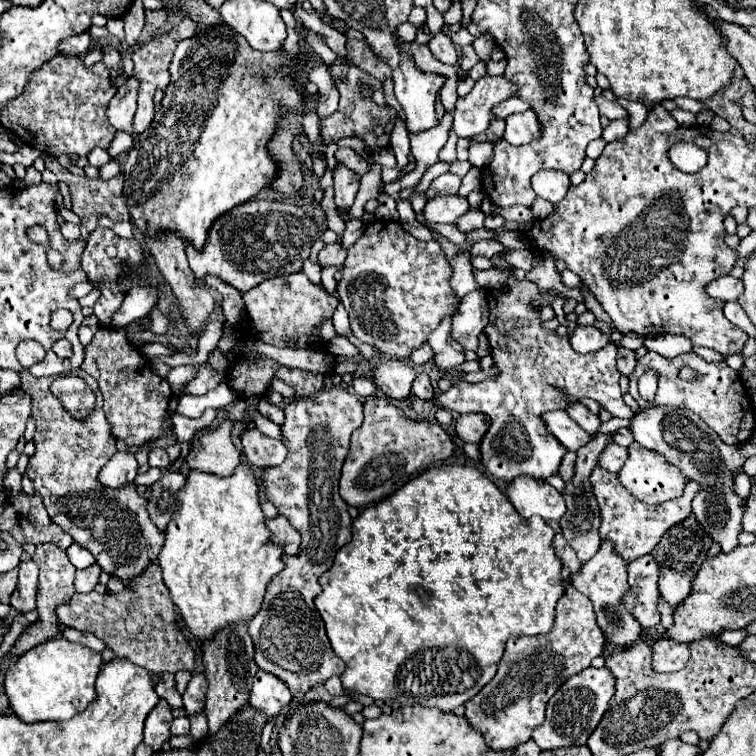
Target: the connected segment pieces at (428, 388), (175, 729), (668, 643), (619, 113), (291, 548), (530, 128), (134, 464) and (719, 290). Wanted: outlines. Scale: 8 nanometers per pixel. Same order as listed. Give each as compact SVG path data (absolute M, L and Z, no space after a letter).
M421 372L421 374L417 374L417 378L413 380L413 396L417 396L417 398L423 398L423 400L431 400L433 396L435 396L435 392L433 392L433 386L431 386L431 382L429 382L429 376L425 374L425 372Z
M187 716L173 718L173 722L171 722L171 734L173 736L177 736L177 734L189 734L189 718Z
M659 638L651 646L653 646L653 668L657 672L681 670L689 660L689 646L677 640Z
M603 96L595 98L595 102L599 104L601 114L607 116L609 120L623 120L623 118L629 118L629 112L627 112L619 102L609 102L609 100L605 100Z
M275 516L275 518L265 518L265 526L271 532L269 542L277 544L283 548L285 554L297 554L299 552L299 544L301 544L301 536L299 532L289 524L289 520L285 516Z
M531 110L507 116L505 124L507 124L507 128L505 128L503 140L507 140L513 146L529 144L531 140L535 140L541 134L537 128L537 118L533 116Z
M117 452L117 454L111 456L111 460L101 470L99 480L105 486L119 488L123 484L133 482L137 472L139 472L139 462L137 462L135 454L131 454L131 452Z
M723 276L723 278L717 278L717 280L709 282L707 292L709 292L709 296L713 296L717 300L723 300L723 302L737 300L743 292L743 280L733 278L733 276Z

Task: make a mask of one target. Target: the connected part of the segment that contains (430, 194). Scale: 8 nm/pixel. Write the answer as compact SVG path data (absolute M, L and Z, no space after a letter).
M447 172L447 174L441 174L439 178L435 178L435 180L431 182L431 186L429 186L429 190L425 192L425 196L427 196L427 200L431 200L431 198L435 198L435 196L453 194L453 190L459 190L459 186L461 186L461 178L455 176L455 174L451 174L451 172Z

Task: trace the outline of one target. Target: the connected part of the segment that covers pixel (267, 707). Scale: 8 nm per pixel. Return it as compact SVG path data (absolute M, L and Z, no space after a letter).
M257 672L253 678L253 688L251 688L251 704L257 712L265 714L267 718L275 718L285 706L291 702L291 692L289 688L277 680L273 674Z

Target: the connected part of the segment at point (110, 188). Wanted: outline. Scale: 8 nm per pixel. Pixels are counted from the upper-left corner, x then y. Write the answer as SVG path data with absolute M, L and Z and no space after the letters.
M41 154L41 158L45 160L45 166L53 172L59 174L59 178L71 188L71 198L73 198L73 212L81 218L81 222L85 224L89 220L89 232L97 228L97 220L99 216L107 216L113 222L121 222L121 220L129 220L129 208L125 204L125 196L123 196L123 176L115 176L111 180L101 180L101 178L87 178L87 176L77 176L69 170L65 170L53 156L49 154Z

